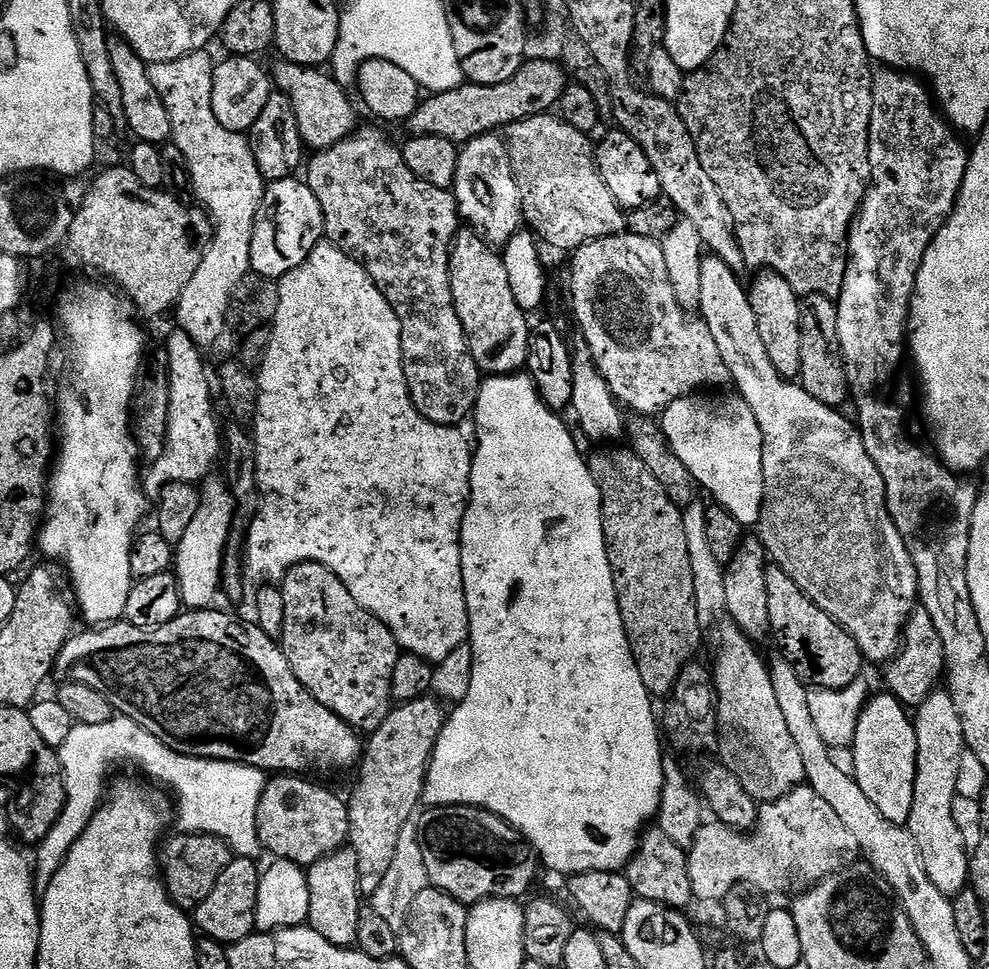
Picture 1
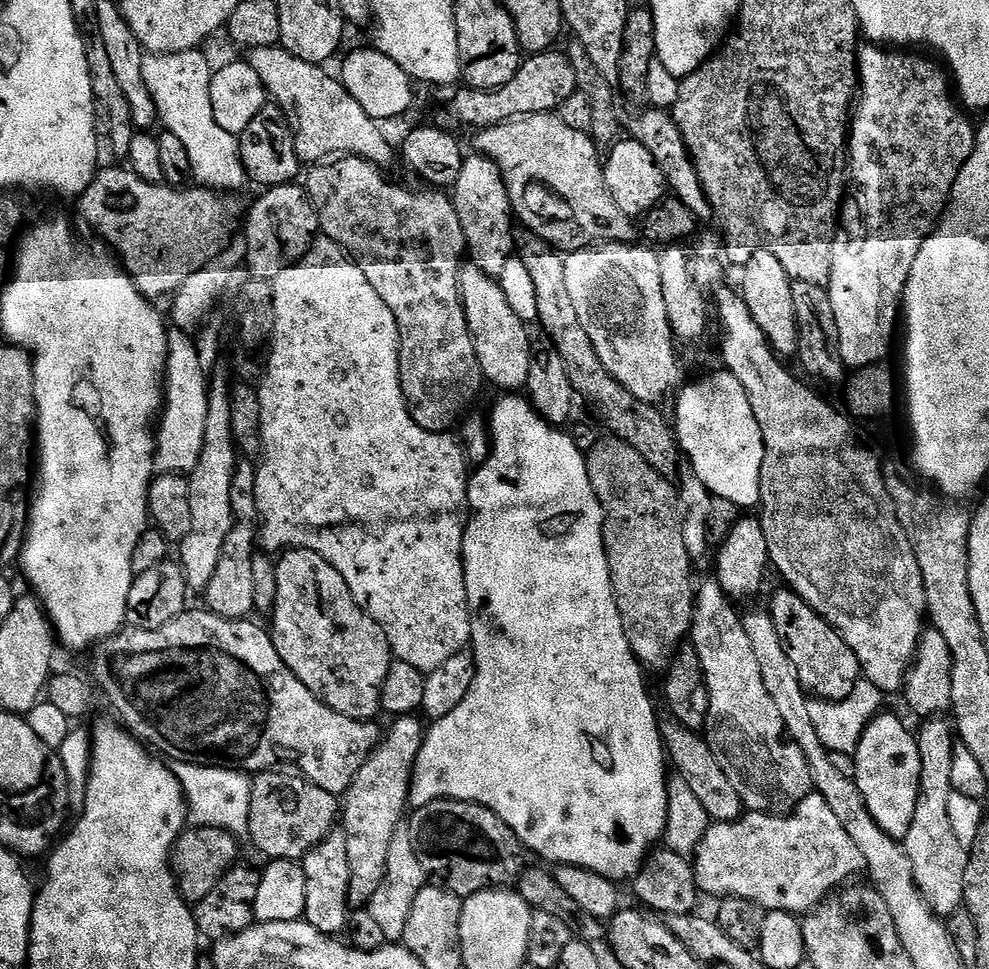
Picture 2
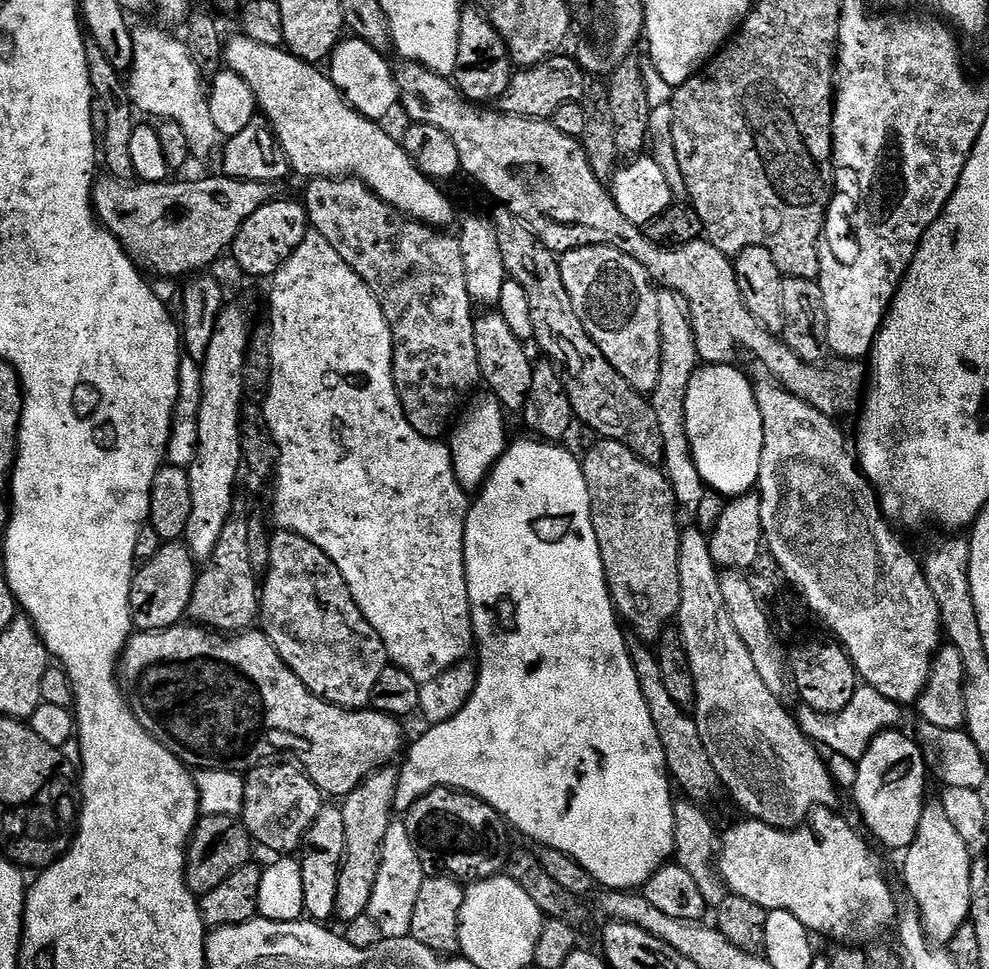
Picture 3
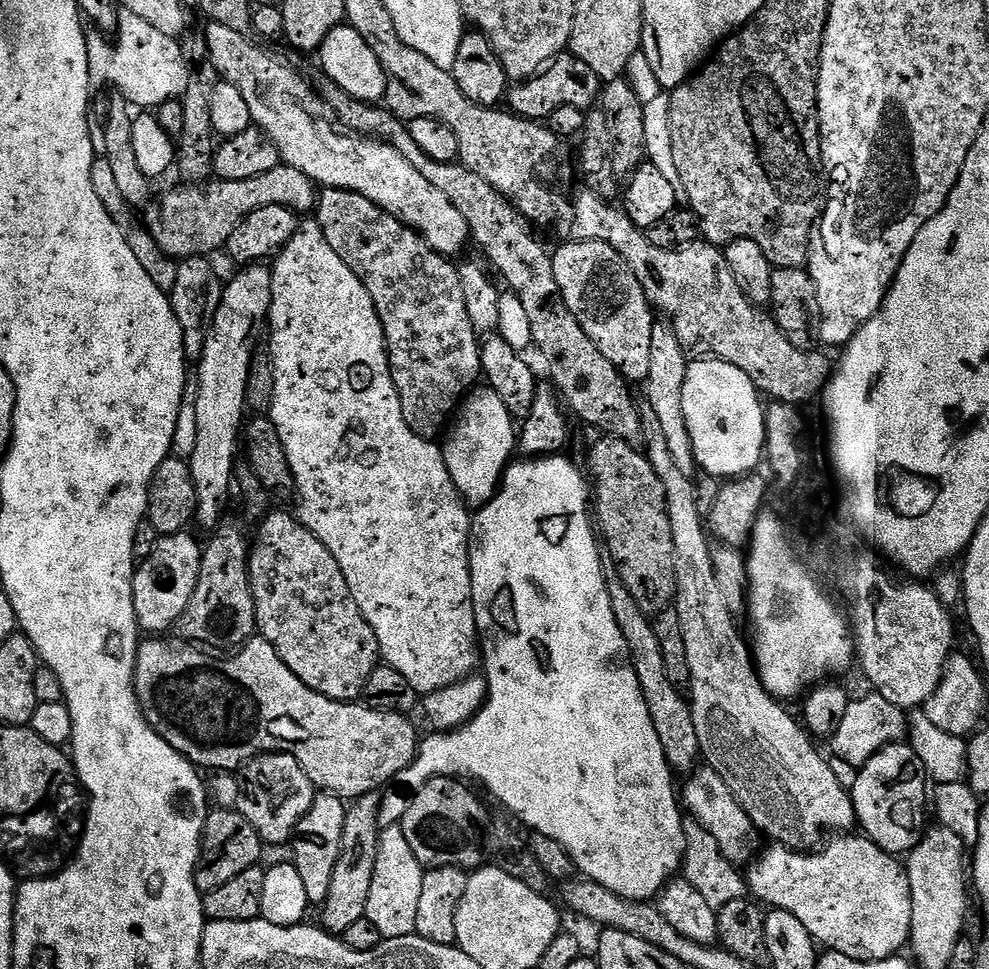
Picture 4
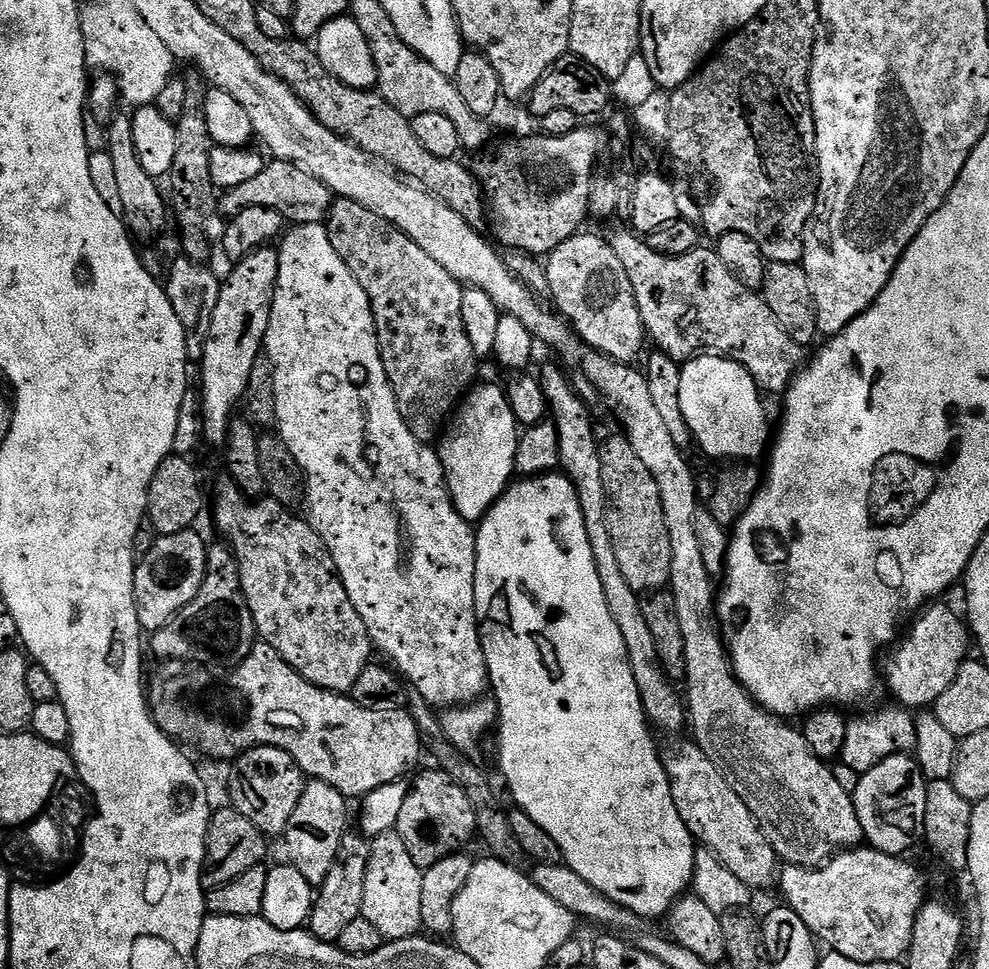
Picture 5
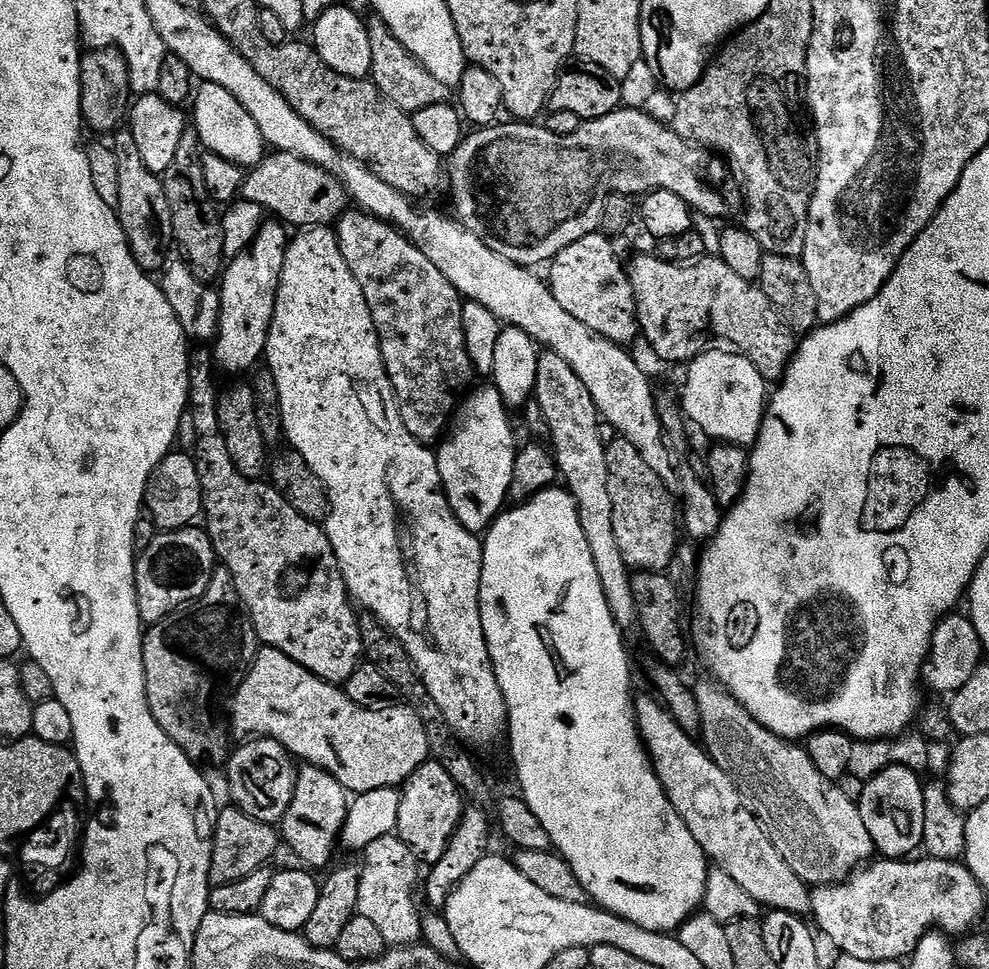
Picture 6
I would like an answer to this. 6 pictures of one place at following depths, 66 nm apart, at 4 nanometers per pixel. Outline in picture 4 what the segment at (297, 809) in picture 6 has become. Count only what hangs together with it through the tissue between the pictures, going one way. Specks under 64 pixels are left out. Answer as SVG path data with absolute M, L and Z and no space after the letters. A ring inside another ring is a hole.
M320 792L314 798L310 810L306 810L306 818L302 818L302 822L298 822L296 835L290 844L290 849L292 848L290 863L298 870L298 875L302 878L309 905L323 906L326 902L326 896L330 894L330 882L334 875L334 866L338 866L338 854L342 850L342 826L346 826L347 813L345 801L341 800L339 796L334 796L330 792Z

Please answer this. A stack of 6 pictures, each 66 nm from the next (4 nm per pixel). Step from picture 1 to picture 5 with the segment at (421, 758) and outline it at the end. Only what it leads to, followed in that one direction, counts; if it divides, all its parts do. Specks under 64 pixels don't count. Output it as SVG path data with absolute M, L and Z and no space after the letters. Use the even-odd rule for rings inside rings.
M356 830L344 833L342 846L338 846L338 858L326 874L326 882L318 886L312 902L312 913L308 915L307 931L327 944L336 944L342 938L342 930L362 916L362 897L366 891L366 866L370 866L369 837Z

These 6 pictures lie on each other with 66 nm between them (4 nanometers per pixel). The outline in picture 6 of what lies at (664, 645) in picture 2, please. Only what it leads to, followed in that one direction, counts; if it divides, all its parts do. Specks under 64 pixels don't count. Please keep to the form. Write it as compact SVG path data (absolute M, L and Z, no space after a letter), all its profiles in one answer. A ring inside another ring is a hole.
M619 438L606 447L606 474L610 502L614 502L614 538L618 538L622 558L636 572L664 572L678 552L678 506L673 493L668 493L669 485L663 484L658 474L642 462L642 454L630 442Z

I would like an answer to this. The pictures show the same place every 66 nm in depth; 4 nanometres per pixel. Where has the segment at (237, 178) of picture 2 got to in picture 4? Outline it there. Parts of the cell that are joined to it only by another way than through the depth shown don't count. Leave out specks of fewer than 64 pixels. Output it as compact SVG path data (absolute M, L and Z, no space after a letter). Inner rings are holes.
M121 11L120 27L116 29L114 39L116 39L116 48L108 41L111 39L105 38L103 35L92 34L88 36L89 72L95 74L99 79L101 76L102 79L109 80L121 92L117 93L129 105L135 106L137 104L140 110L155 110L167 100L183 97L188 81L188 71L186 70L186 62L182 58L181 41L177 37L167 36L161 34L159 30L154 30L154 26L150 26L150 22L144 21L143 18L138 18L138 14Z

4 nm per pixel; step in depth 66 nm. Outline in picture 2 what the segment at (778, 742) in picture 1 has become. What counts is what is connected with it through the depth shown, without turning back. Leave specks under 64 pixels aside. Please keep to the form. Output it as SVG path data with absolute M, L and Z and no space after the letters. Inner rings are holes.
M708 578L704 585L696 588L696 609L692 615L690 645L696 651L698 667L704 672L706 690L710 694L710 710L706 714L706 722L702 729L704 741L710 746L710 754L718 758L718 766L722 766L726 778L730 778L730 786L742 798L748 812L768 812L772 816L791 813L814 790L810 766L806 762L806 754L785 733L782 714L774 706L774 698L766 694L766 686L762 683L762 670L758 667L754 649L750 646L750 638L746 638L746 630L741 613L736 613L733 601L720 589L714 578Z

